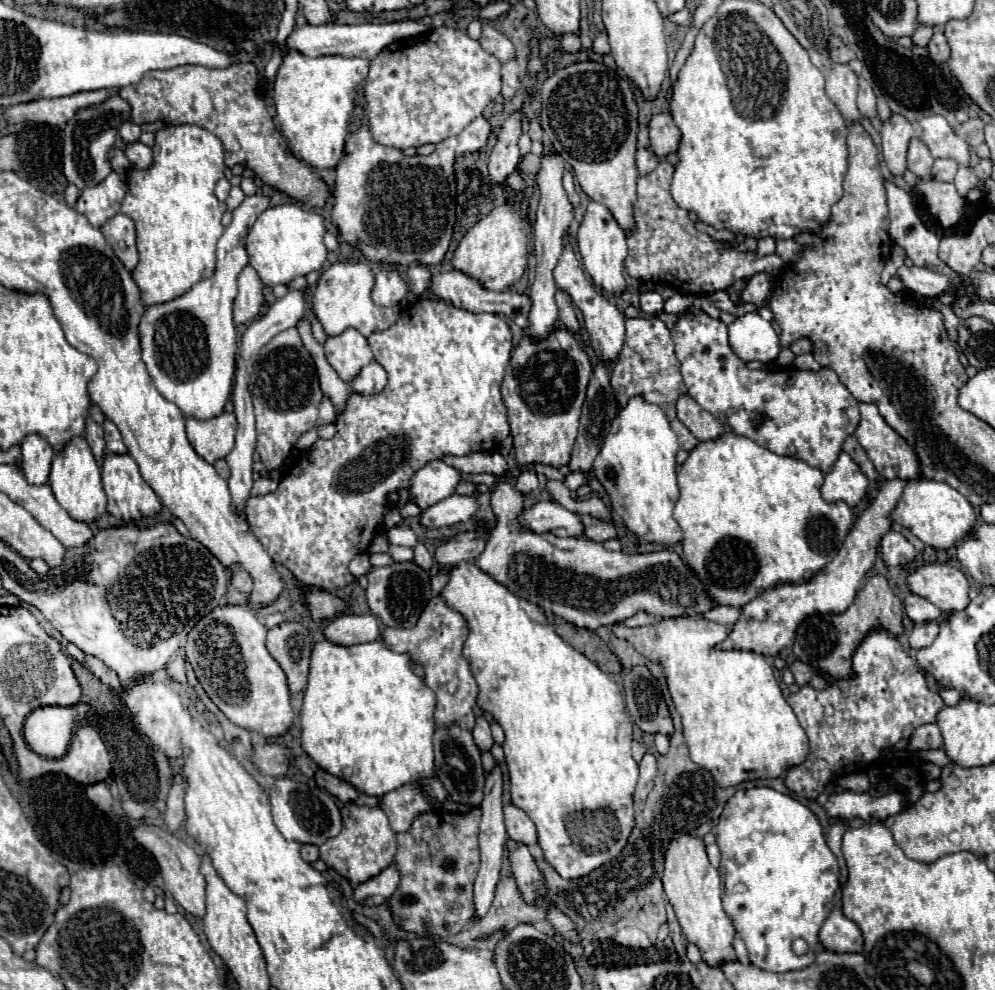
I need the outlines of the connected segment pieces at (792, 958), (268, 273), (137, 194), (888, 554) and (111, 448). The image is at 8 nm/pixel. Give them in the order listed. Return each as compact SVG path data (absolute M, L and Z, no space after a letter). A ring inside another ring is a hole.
M749 788L737 790L727 802L719 824L717 824L717 846L721 850L721 880L725 886L723 906L731 916L735 930L747 944L749 960L769 972L791 972L809 966L815 958L813 948L817 946L817 932L831 914L831 900L839 888L839 862L829 850L821 826L813 812L801 802L773 788ZM795 938L805 938L809 952L797 956L791 950Z
M281 204L267 208L247 236L249 264L257 270L263 284L289 284L295 276L307 276L313 270L321 270L327 258L327 248L323 244L325 232L325 218L317 210L303 208L301 204Z
M169 124L155 132L153 164L129 172L121 212L137 226L139 264L133 280L147 306L175 300L199 280L213 276L217 240L225 230L221 216L227 210L213 192L217 180L223 178L223 158L223 144L213 132L195 124Z
M889 530L883 540L881 540L881 558L887 566L899 566L899 564L907 564L915 558L917 550L915 546L905 538L903 532L899 530Z
M105 420L105 444L107 444L107 452L113 452L113 454L125 454L127 452L119 430L111 420Z

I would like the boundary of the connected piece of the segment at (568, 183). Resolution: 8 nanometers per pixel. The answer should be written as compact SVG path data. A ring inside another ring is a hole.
M569 168L565 170L565 176L563 176L563 186L565 186L565 192L567 192L567 196L569 196L571 204L573 204L573 206L579 206L579 196L577 196L577 192L575 192L573 174L571 174L571 170L569 170Z

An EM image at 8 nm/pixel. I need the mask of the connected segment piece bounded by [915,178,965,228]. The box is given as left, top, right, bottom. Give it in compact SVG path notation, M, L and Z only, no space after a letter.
M925 178L925 180L919 180L915 188L925 196L929 212L945 228L957 224L957 220L963 214L965 200L963 200L963 196L959 196L955 184L933 180L933 178Z

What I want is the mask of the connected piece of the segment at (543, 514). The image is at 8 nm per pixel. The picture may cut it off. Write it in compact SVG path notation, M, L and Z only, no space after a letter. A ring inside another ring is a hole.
M539 502L527 508L521 516L521 524L539 534L551 532L563 538L585 538L583 520L557 502Z

